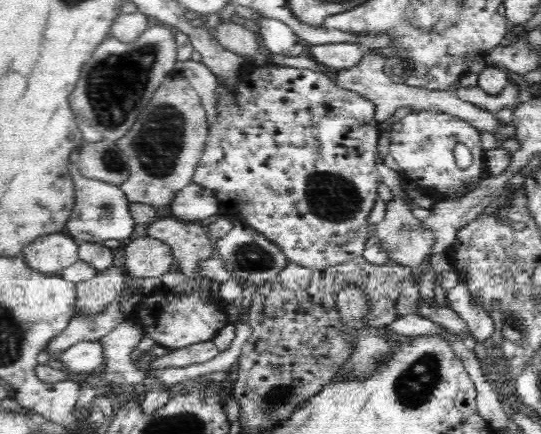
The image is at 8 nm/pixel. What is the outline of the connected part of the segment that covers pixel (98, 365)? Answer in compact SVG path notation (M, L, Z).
M98 340L78 342L57 355L56 359L63 364L65 372L81 377L100 371L105 364L103 347Z

